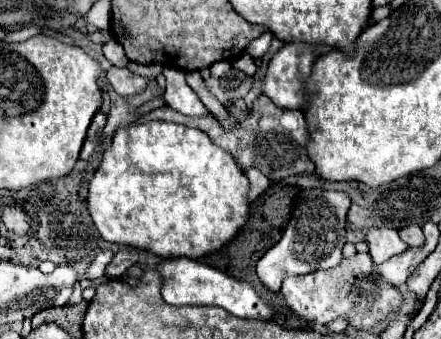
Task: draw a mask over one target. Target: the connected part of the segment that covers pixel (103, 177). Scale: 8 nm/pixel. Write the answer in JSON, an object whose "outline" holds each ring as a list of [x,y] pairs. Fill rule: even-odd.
{"outline":[[[150,121],[150,123],[130,123],[130,125],[120,125],[116,131],[114,131],[114,137],[112,137],[112,143],[110,147],[106,147],[104,155],[102,155],[102,163],[100,167],[96,169],[92,181],[90,181],[90,187],[88,187],[88,199],[86,199],[86,205],[88,205],[88,211],[90,211],[90,217],[96,225],[96,229],[100,231],[100,237],[104,241],[110,241],[110,243],[122,243],[122,245],[128,245],[128,247],[136,247],[136,249],[146,249],[154,255],[160,255],[164,259],[170,259],[170,257],[190,257],[190,259],[198,259],[206,253],[212,253],[216,249],[220,249],[224,243],[228,243],[236,231],[246,223],[248,219],[248,203],[246,203],[246,193],[248,193],[248,179],[244,177],[244,171],[236,165],[234,157],[230,157],[230,153],[226,153],[222,147],[214,145],[210,141],[210,137],[204,133],[204,131],[198,131],[198,129],[192,129],[192,127],[186,127],[186,125],[178,125],[178,123],[166,123],[166,121]]]}

